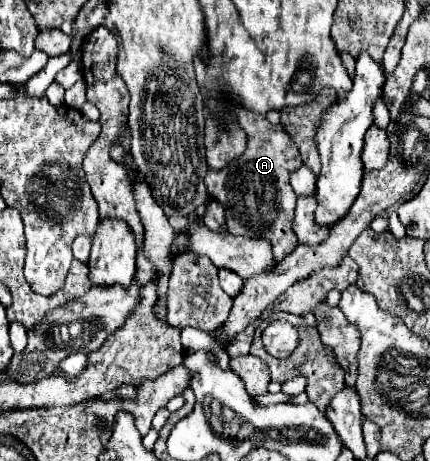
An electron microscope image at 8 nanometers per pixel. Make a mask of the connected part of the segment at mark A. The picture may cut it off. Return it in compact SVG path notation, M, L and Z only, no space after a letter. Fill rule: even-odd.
M238 105L232 107L230 111L248 135L246 151L232 163L228 163L224 169L220 171L210 169L208 175L204 177L204 183L210 197L224 207L228 233L254 239L268 239L272 243L274 261L280 263L298 245L298 239L292 231L296 195L294 189L290 187L292 171L302 165L298 147L280 125L268 123L262 115L246 111L244 107ZM256 199L270 207L256 207Z

